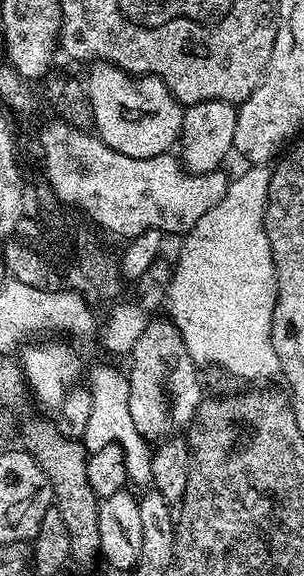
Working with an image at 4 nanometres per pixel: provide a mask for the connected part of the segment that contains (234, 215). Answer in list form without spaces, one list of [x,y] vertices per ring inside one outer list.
[[[254,164],[238,179],[227,185],[224,196],[208,212],[203,211],[190,225],[181,229],[170,229],[163,226],[146,226],[134,231],[127,237],[108,236],[102,242],[109,262],[122,263],[128,257],[130,248],[136,240],[156,232],[158,246],[144,266],[144,273],[149,275],[157,269],[162,259],[170,257],[170,291],[164,294],[164,302],[170,305],[169,321],[180,332],[186,345],[186,353],[191,359],[214,359],[224,362],[229,369],[241,374],[252,372],[255,377],[270,366],[272,352],[270,350],[270,333],[272,332],[272,312],[276,308],[278,286],[264,286],[264,268],[262,268],[262,244],[268,238],[266,231],[266,201],[270,187],[271,167],[266,164]]]

